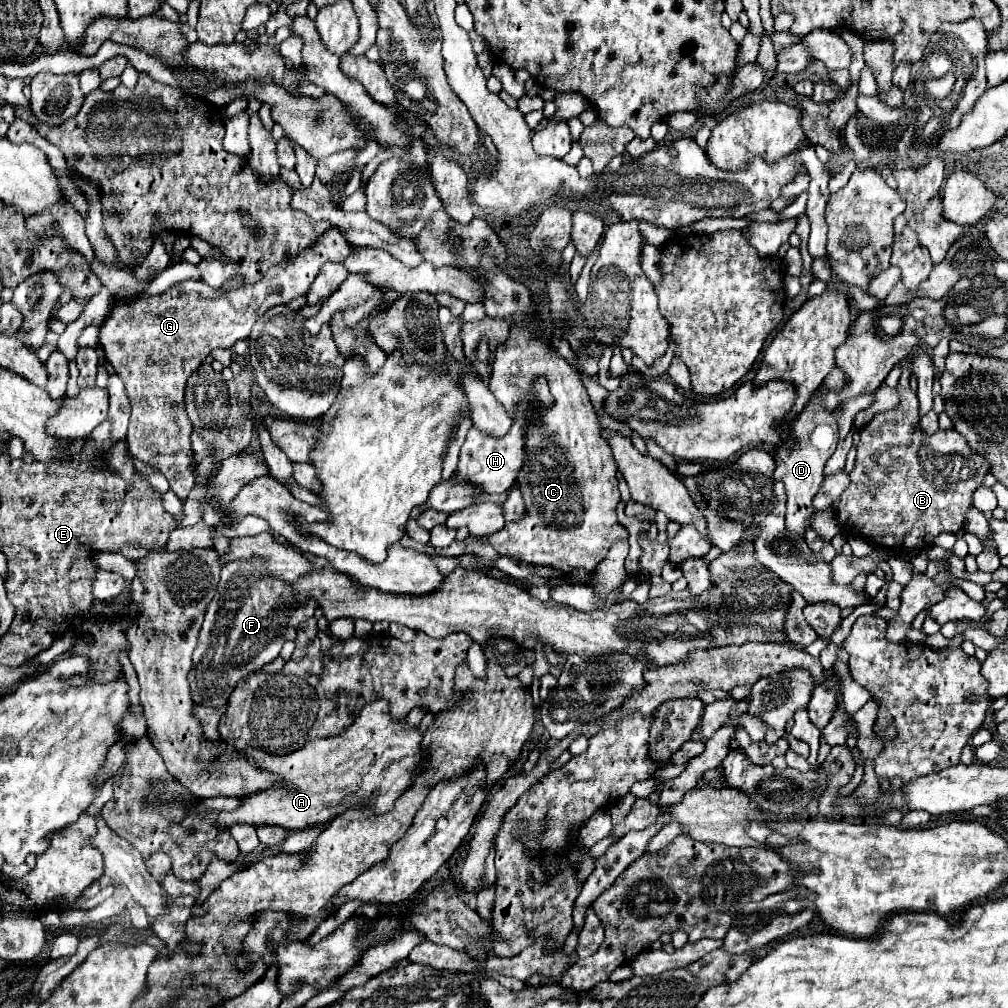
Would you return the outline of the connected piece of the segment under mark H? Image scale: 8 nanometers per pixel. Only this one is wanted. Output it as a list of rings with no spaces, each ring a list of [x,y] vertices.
[[[521,402],[521,412],[517,414],[515,424],[511,426],[511,430],[501,440],[479,432],[475,426],[467,432],[465,442],[461,446],[457,471],[455,472],[457,478],[469,480],[469,484],[473,484],[475,488],[489,492],[489,494],[501,494],[513,486],[513,482],[515,482],[515,478],[523,466],[523,460],[525,460],[525,452],[523,452],[523,448],[525,448],[523,446],[525,406],[527,404]]]

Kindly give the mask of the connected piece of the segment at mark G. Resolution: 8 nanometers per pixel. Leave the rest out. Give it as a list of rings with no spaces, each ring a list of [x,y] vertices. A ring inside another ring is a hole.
[[[331,226],[295,258],[271,266],[255,284],[225,292],[209,288],[201,280],[185,280],[165,294],[113,304],[101,326],[101,348],[109,364],[121,374],[131,402],[131,424],[127,432],[129,450],[137,460],[157,466],[181,500],[189,496],[197,482],[191,470],[193,450],[189,436],[193,426],[183,402],[189,374],[199,368],[211,350],[231,348],[237,340],[247,338],[255,320],[271,306],[307,294],[319,268],[327,260],[343,262],[353,250],[345,234],[337,226]]]

